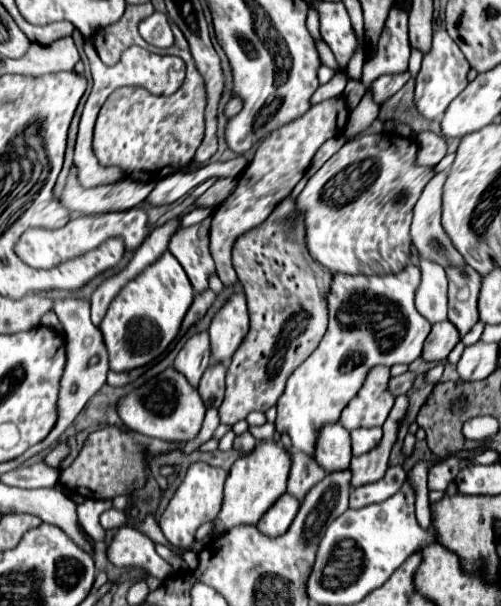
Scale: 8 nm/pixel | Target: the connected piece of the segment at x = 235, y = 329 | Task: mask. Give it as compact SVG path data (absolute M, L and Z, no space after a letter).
M233 295L223 309L213 317L209 327L213 363L229 365L231 357L243 343L249 331L249 315L245 295Z

